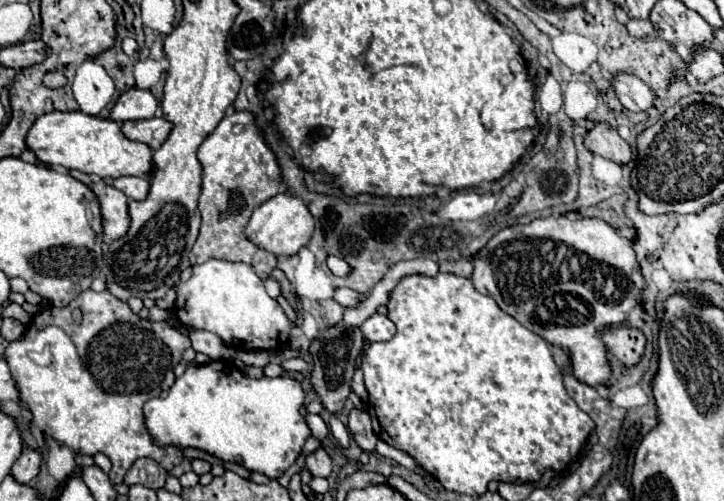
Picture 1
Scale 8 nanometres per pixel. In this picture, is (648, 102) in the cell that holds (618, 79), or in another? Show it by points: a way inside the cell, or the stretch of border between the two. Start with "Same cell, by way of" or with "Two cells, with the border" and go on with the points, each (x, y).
Same cell, by way of (645, 95)

